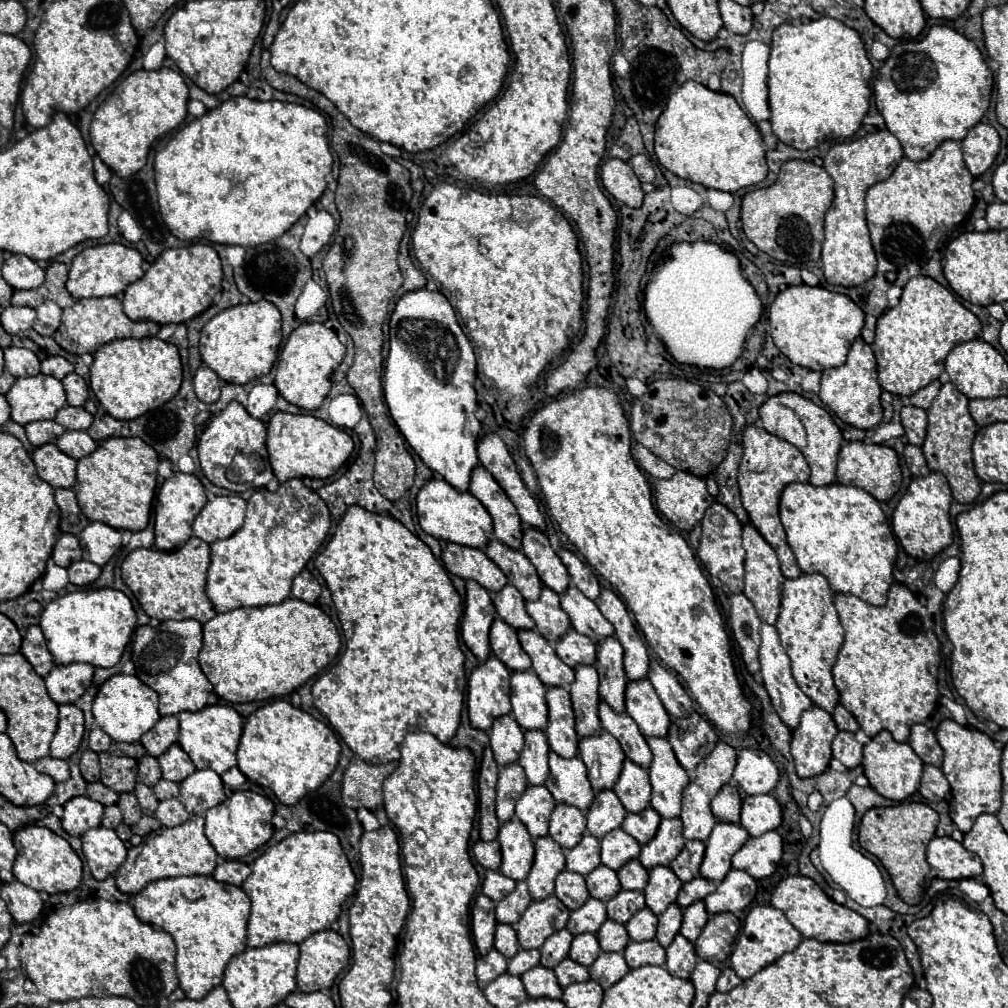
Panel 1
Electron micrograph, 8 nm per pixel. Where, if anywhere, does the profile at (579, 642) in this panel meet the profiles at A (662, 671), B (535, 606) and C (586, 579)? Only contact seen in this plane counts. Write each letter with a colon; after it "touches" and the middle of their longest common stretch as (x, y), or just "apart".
A: apart
B: touches (561, 635)
C: apart

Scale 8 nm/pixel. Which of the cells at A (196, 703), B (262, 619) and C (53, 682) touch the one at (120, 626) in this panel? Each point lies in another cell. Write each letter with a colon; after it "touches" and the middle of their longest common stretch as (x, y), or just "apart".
A: touches (132, 633)
B: apart
C: touches (76, 661)

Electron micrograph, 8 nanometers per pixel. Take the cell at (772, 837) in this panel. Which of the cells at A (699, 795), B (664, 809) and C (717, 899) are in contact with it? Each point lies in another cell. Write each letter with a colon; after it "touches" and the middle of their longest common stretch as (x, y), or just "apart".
A: apart
B: apart
C: touches (746, 871)

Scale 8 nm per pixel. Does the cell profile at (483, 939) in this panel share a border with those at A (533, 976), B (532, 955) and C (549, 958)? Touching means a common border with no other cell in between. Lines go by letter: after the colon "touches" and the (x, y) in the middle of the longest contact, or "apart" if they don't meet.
A: apart
B: apart
C: apart

